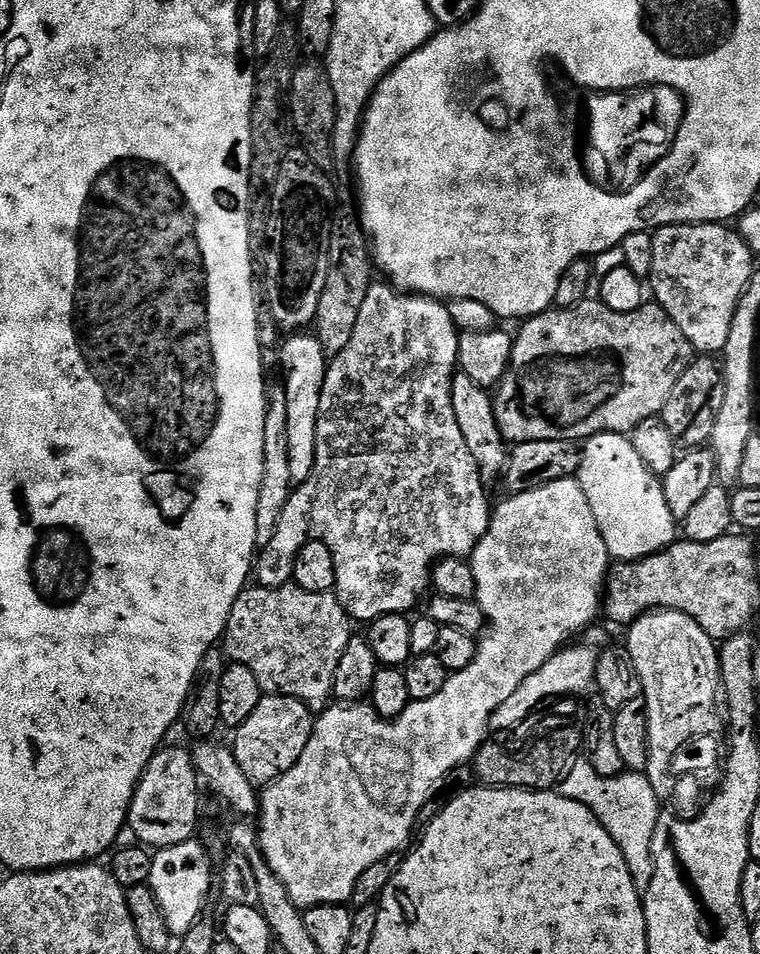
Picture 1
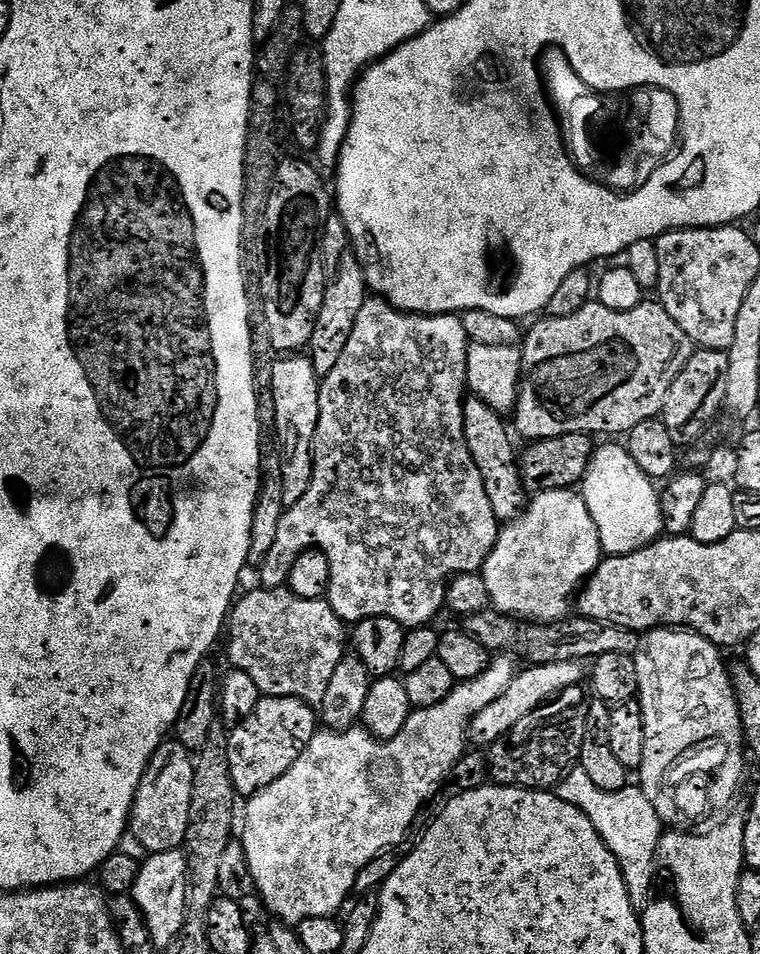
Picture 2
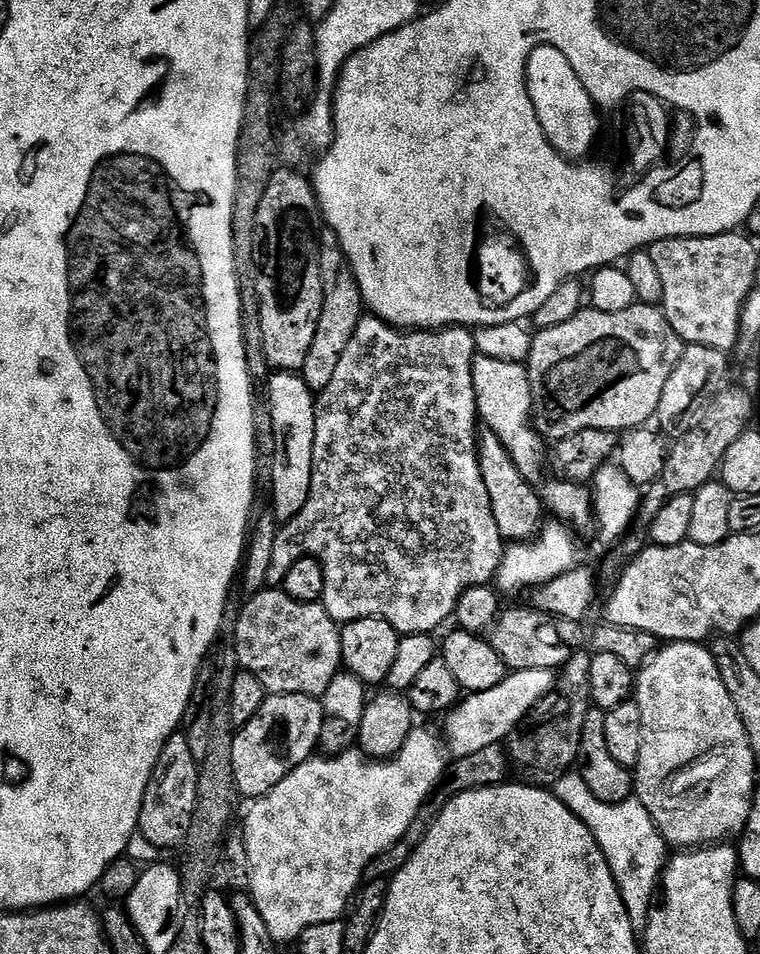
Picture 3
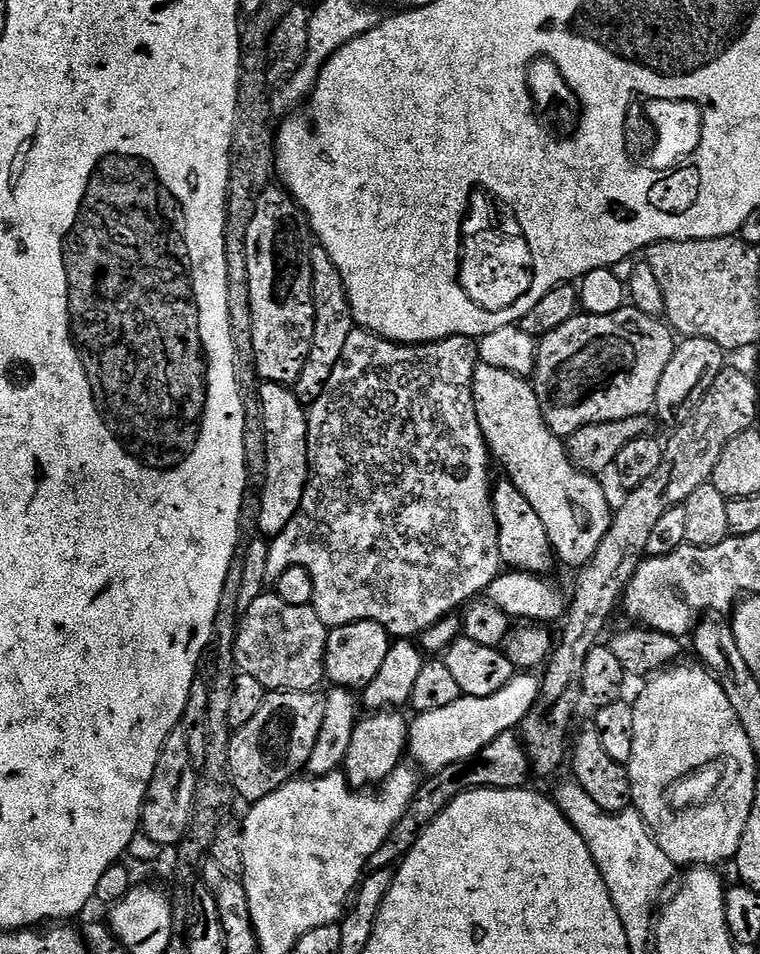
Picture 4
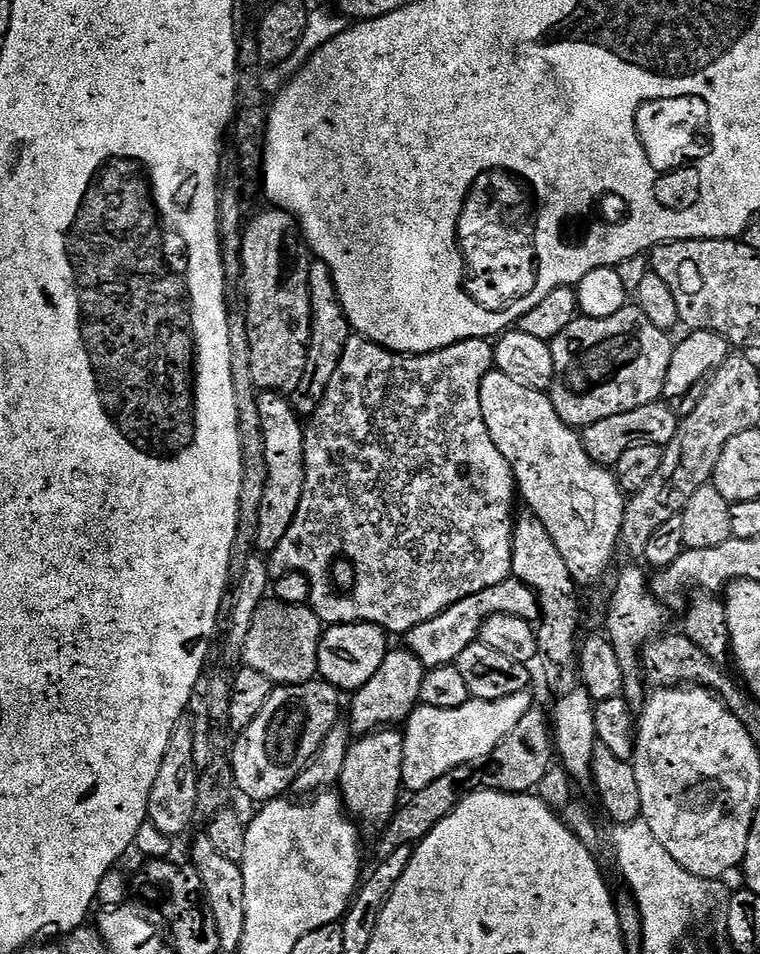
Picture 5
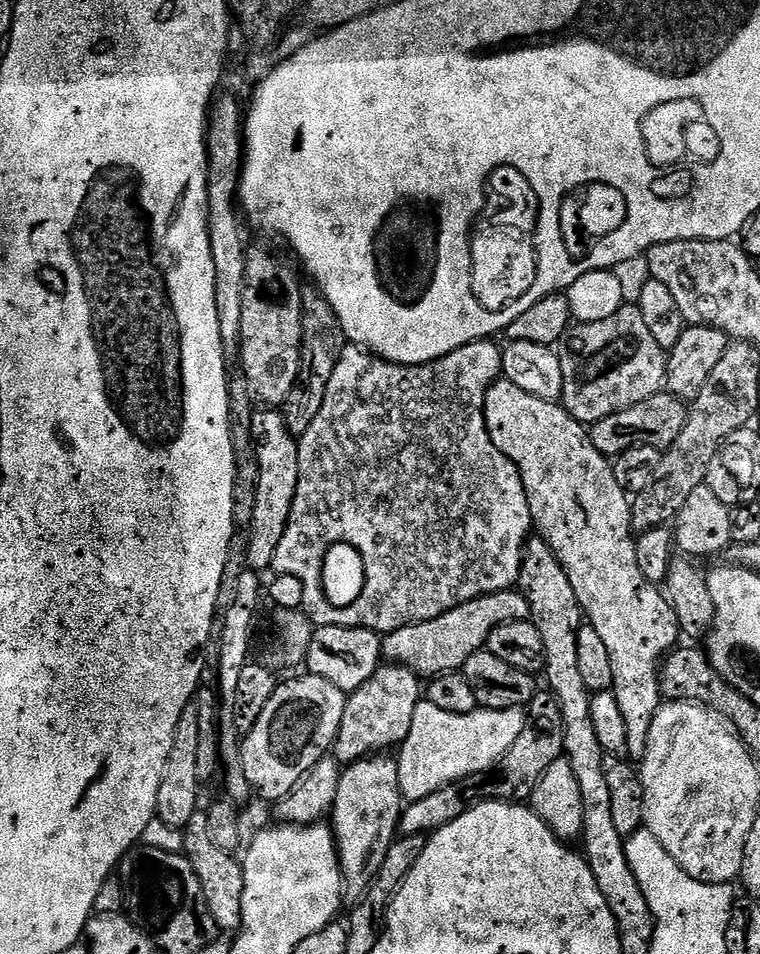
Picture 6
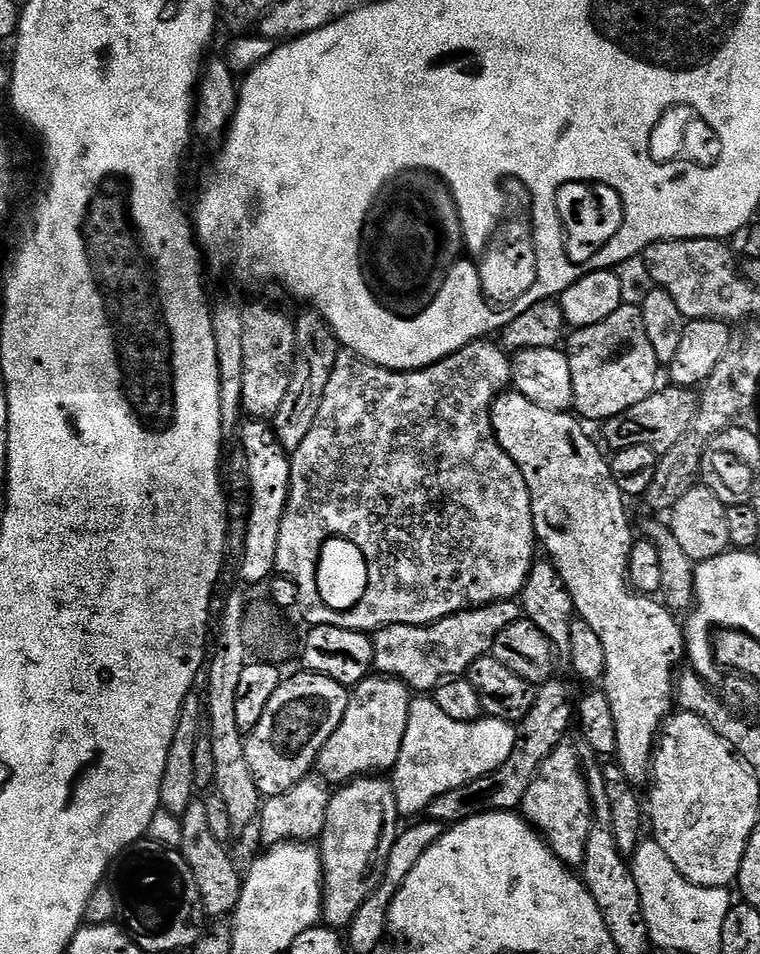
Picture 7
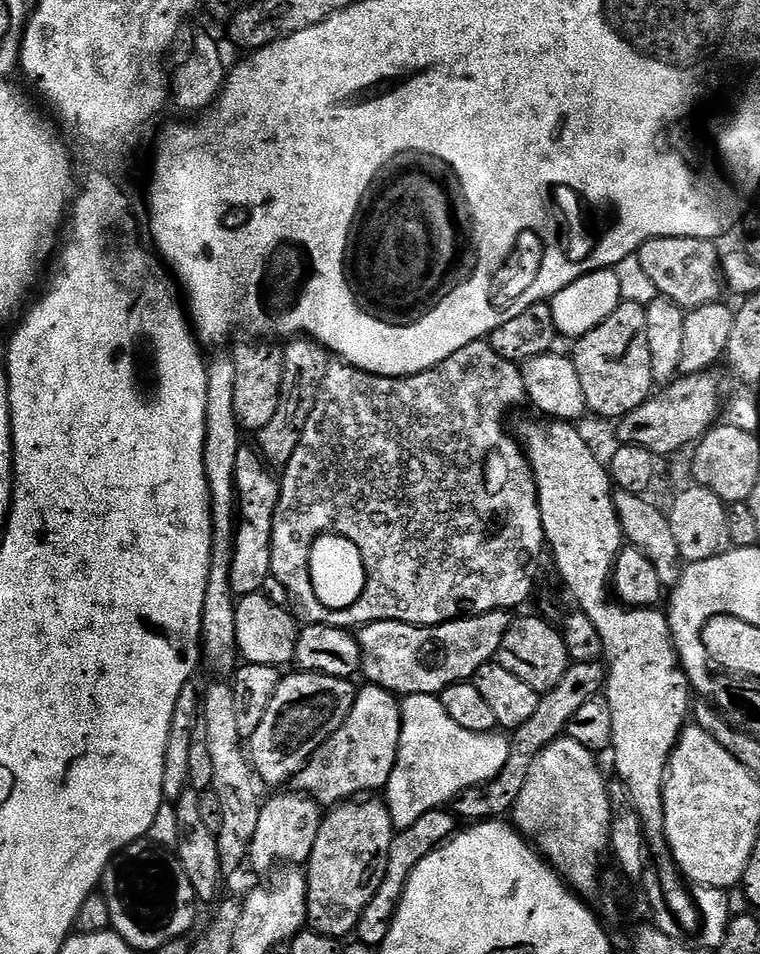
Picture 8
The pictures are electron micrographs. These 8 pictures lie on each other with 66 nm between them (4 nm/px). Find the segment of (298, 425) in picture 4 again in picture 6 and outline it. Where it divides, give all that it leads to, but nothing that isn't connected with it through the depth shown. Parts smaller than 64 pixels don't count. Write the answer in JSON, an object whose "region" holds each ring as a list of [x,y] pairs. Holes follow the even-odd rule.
{"region":[[[272,406],[255,409],[252,432],[260,473],[250,530],[248,568],[257,574],[264,574],[271,569],[274,554],[278,554],[278,545],[282,543],[282,534],[286,534],[286,526],[290,522],[290,510],[298,490],[298,440],[290,434],[283,411]]]}

